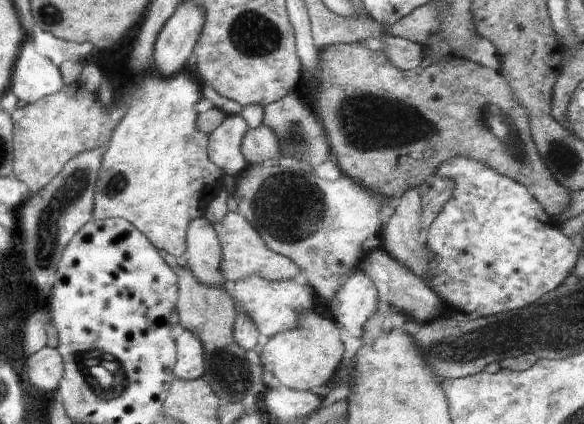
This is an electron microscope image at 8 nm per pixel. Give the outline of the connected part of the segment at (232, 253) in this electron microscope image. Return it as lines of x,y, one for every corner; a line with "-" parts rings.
228,211
220,219
220,223
214,223
212,227
216,232
222,250
220,271
222,271
226,281
235,282
252,275
262,277
262,279
268,281
292,280
292,277
300,272
299,267
289,257
270,251
258,235
258,231
238,211

